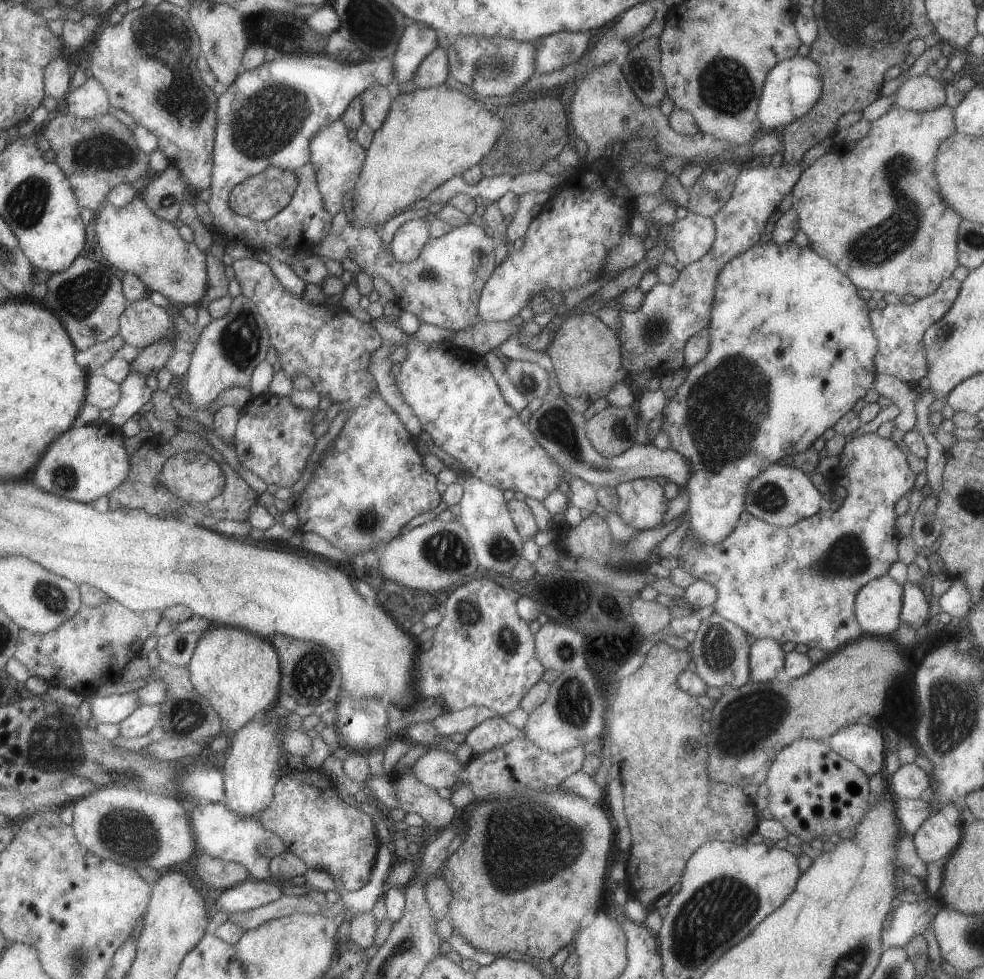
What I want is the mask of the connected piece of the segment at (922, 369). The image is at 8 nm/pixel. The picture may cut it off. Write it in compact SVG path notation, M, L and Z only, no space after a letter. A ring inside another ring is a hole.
M952 276L944 280L934 294L918 299L914 304L890 303L885 308L869 312L878 339L878 352L874 357L878 373L892 375L908 384L917 384L919 380L927 377L929 368L923 343L924 333L950 310L960 289L961 282Z

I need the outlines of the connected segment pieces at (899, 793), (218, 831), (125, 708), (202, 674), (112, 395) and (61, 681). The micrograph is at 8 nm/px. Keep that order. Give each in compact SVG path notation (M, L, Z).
M915 763L902 765L888 778L896 798L917 799L925 797L931 786L931 778Z
M224 803L199 804L193 810L189 821L199 853L243 864L248 869L250 878L258 880L270 878L270 860L288 850L286 843L277 834L264 828L258 817L243 817Z
M137 690L123 694L113 694L102 697L97 692L92 698L88 698L91 704L91 713L100 723L118 723L130 716L141 704Z
M224 625L211 626L202 633L187 668L191 672L194 688L216 709L221 720L236 722L240 726L248 724L271 710L281 696L281 664L279 654L269 638L262 640L260 635L238 627Z
M102 372L88 377L86 403L97 406L99 409L114 408L120 397L119 382L113 381Z
M114 599L97 607L81 604L78 612L46 634L31 633L29 630L22 629L19 632L18 644L14 653L16 657L29 670L34 678L43 678L50 685L64 685L77 693L96 692L106 681L114 682L124 678L123 671L126 670L129 662L141 656L142 646L150 634L154 633L156 626L162 618L162 612L135 611L122 606Z

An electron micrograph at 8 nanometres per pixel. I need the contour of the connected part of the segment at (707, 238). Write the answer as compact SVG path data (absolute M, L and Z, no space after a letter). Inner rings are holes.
M690 212L686 218L673 222L663 244L674 250L678 261L691 265L711 249L716 233L712 217Z

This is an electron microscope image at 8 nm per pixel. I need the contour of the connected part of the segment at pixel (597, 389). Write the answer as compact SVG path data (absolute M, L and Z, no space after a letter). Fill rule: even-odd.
M582 313L568 318L546 351L553 362L561 391L567 395L581 396L590 404L607 398L616 383L628 380L629 374L621 357L620 338L595 313Z

